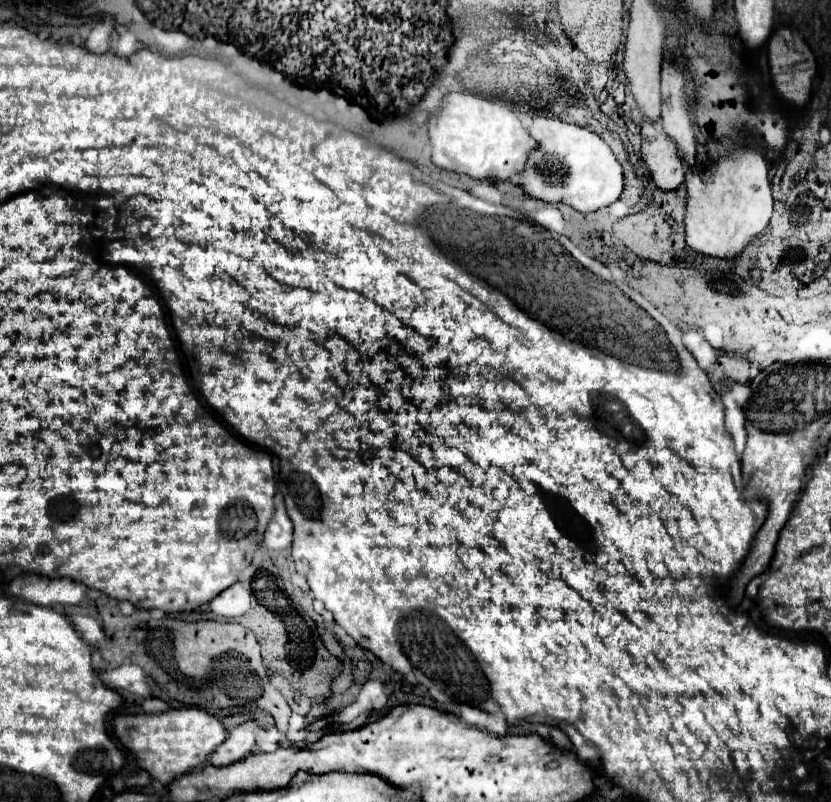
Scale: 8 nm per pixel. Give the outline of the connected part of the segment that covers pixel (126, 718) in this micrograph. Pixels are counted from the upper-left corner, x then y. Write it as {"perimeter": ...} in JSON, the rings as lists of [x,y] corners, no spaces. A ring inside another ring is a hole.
{"perimeter":[[[199,707],[167,709],[163,713],[117,715],[111,721],[111,727],[121,745],[135,755],[137,767],[163,785],[169,785],[173,779],[191,769],[201,769],[207,763],[207,755],[227,737],[227,731],[219,719]]]}

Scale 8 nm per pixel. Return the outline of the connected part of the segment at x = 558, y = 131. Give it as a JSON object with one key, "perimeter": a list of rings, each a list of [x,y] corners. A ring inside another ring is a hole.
{"perimeter":[[[535,115],[529,121],[527,133],[537,143],[535,151],[531,151],[531,155],[527,159],[527,167],[519,173],[519,187],[529,197],[535,197],[535,199],[541,199],[547,203],[559,203],[561,201],[561,203],[567,203],[581,213],[609,207],[613,201],[619,199],[619,195],[623,191],[623,169],[617,163],[613,151],[607,147],[607,143],[597,133],[593,133],[585,127],[579,127],[579,125],[565,123],[557,117],[541,117],[541,115]]]}

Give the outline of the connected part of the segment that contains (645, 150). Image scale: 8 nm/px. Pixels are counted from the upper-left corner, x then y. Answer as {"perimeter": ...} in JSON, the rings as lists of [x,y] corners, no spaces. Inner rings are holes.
{"perimeter":[[[643,123],[641,157],[661,191],[673,191],[685,181],[687,165],[679,157],[675,143],[663,135],[661,123]]]}

